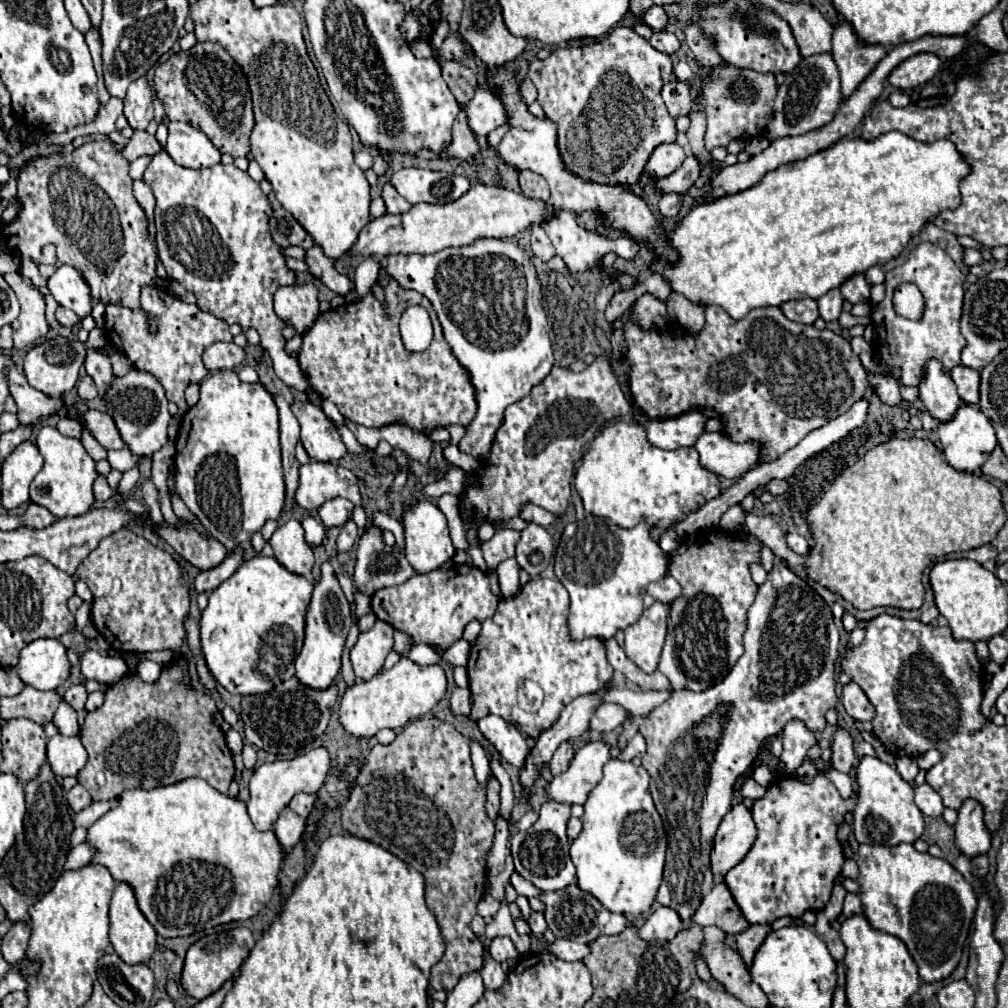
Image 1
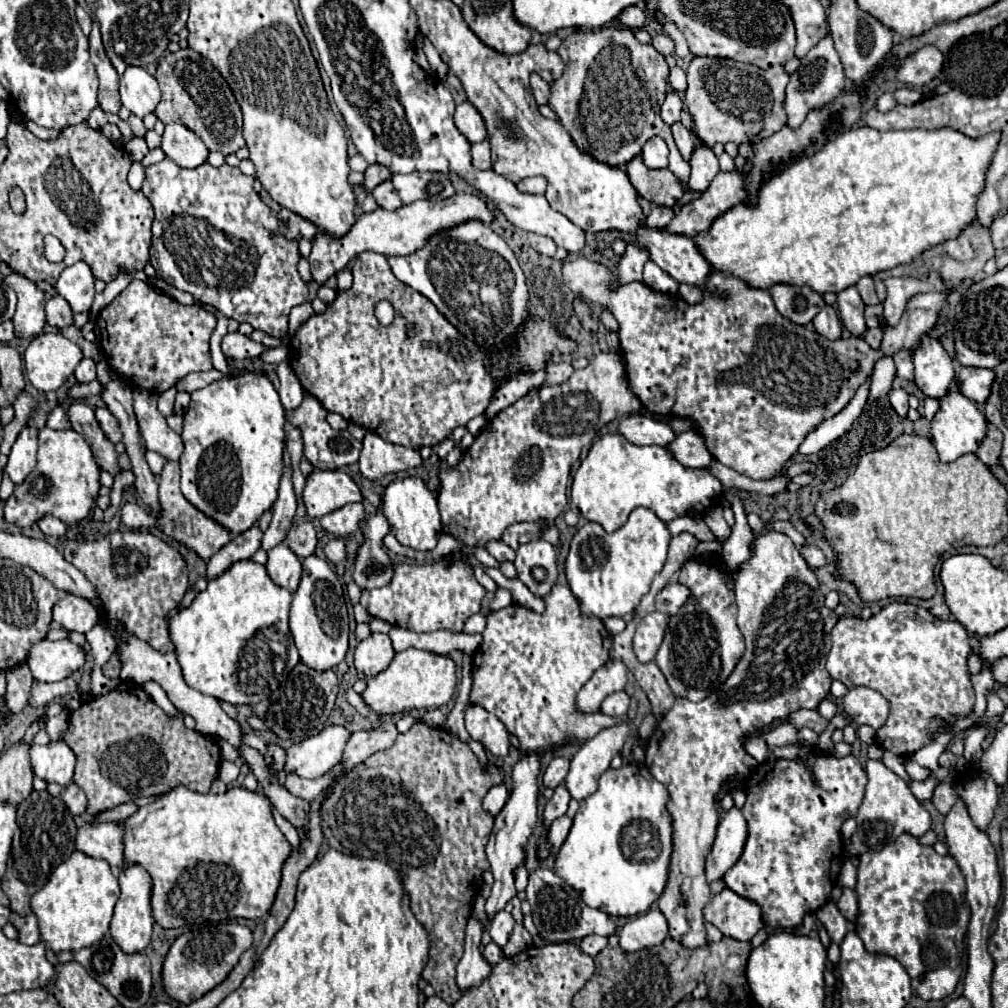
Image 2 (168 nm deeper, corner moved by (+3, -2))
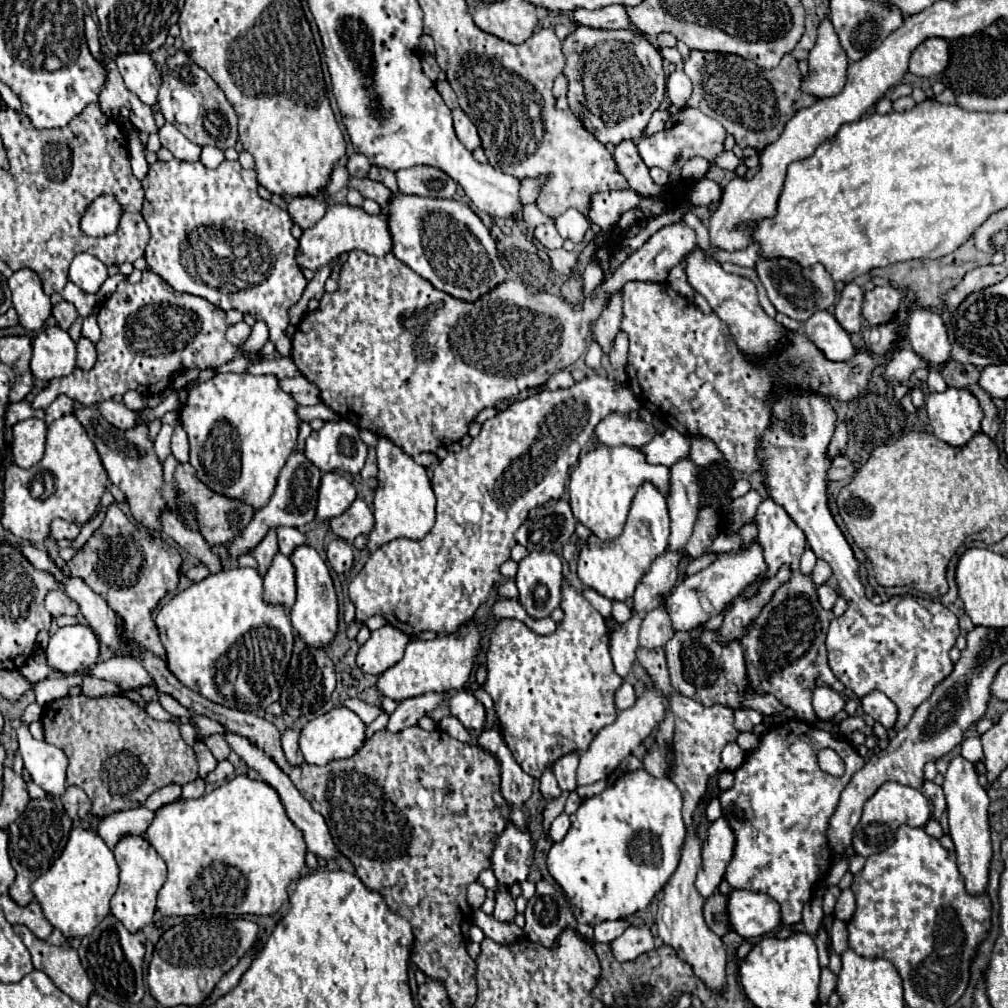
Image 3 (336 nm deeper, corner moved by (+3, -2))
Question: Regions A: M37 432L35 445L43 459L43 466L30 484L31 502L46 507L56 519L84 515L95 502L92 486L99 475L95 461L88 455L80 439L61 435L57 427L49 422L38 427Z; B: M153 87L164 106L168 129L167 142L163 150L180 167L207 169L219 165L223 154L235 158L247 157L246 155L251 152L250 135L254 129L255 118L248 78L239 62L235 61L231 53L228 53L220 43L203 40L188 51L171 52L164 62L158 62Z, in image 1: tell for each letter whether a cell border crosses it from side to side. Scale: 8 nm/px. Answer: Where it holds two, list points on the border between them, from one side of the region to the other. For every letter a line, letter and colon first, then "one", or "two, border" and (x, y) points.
A: one
B: two, border (166, 121), (181, 120), (191, 124), (223, 153)

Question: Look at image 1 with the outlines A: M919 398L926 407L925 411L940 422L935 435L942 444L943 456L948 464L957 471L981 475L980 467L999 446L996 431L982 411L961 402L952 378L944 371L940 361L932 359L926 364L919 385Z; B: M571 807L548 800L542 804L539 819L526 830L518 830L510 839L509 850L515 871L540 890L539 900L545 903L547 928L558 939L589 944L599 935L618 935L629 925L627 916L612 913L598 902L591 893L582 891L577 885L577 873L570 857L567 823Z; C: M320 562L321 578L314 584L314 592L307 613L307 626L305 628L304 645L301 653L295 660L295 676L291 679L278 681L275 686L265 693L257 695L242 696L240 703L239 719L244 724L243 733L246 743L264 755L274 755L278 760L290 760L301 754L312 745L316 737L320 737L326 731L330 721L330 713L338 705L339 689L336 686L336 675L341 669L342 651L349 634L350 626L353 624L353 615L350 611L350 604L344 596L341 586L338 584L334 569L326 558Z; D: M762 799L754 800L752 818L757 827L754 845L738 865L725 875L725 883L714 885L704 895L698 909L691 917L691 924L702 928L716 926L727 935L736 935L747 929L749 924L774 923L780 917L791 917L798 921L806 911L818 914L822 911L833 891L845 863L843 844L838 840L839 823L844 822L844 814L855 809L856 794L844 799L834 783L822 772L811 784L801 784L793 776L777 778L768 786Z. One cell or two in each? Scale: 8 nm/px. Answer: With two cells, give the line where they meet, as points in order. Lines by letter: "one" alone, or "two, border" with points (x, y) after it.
A: two, border (962, 403), (955, 410), (955, 414), (950, 420), (940, 423)
B: two, border (576, 884), (570, 884), (562, 891), (541, 892)
C: two, border (295, 675), (306, 687), (316, 690), (322, 690), (335, 683)
D: two, border (725, 883), (740, 914), (749, 923)

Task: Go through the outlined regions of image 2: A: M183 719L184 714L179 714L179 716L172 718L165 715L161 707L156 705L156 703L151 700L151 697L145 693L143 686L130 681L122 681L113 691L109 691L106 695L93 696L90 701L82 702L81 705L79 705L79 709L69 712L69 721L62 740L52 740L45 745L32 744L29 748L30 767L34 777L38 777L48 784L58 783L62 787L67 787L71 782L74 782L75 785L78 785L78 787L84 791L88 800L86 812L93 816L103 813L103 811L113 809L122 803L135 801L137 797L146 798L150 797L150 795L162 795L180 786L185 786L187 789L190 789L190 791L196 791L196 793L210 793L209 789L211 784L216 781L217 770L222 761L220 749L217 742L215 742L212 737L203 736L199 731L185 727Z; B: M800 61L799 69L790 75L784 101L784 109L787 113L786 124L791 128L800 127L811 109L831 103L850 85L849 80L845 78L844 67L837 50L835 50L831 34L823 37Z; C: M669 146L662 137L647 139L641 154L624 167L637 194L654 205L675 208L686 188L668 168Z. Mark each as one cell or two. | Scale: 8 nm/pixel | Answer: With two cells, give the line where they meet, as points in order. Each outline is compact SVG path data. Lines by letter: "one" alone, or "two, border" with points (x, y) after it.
A: two, border (61, 740), (75, 757), (72, 781)
B: one
C: two, border (641, 154), (642, 160), (648, 168), (667, 168)

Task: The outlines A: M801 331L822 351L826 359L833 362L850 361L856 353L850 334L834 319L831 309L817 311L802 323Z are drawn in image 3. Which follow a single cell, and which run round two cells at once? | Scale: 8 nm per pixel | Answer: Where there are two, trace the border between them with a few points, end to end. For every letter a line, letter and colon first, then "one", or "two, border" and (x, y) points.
A: one

